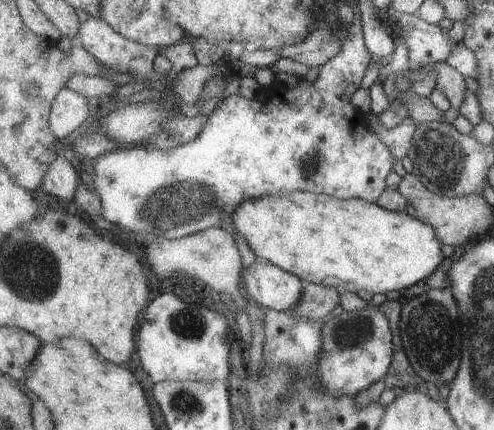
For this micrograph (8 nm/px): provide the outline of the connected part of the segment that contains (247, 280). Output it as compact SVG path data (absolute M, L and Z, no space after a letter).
M256 260L241 277L250 302L275 312L290 312L301 300L303 281L295 275Z

